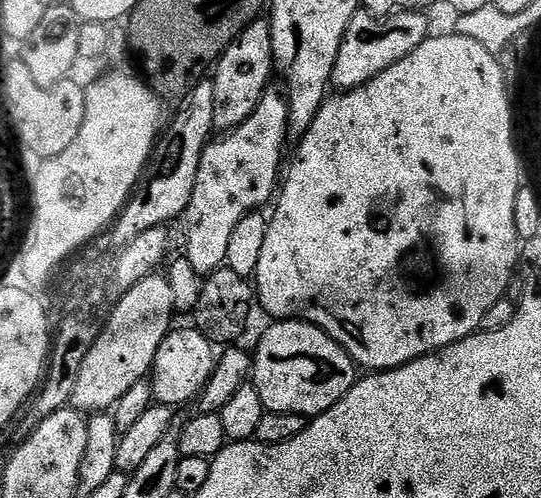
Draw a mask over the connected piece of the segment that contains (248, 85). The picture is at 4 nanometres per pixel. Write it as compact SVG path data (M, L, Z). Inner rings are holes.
M258 20L243 28L241 35L218 57L212 74L211 81L215 88L214 131L228 132L239 128L239 124L243 124L243 120L247 120L247 116L255 112L259 100L263 100L263 96L270 89L269 77L275 74L268 21Z

